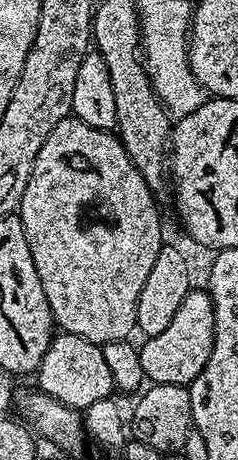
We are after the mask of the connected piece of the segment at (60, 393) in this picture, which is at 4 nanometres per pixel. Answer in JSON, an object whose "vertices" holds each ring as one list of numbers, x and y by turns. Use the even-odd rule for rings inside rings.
{"vertices":[[57,333,50,348,42,356,40,366,34,371,35,385,43,394,49,394,70,408,85,412,92,404,103,398,112,398,114,387,110,367,102,360,102,352,97,343,82,340,82,336]]}

